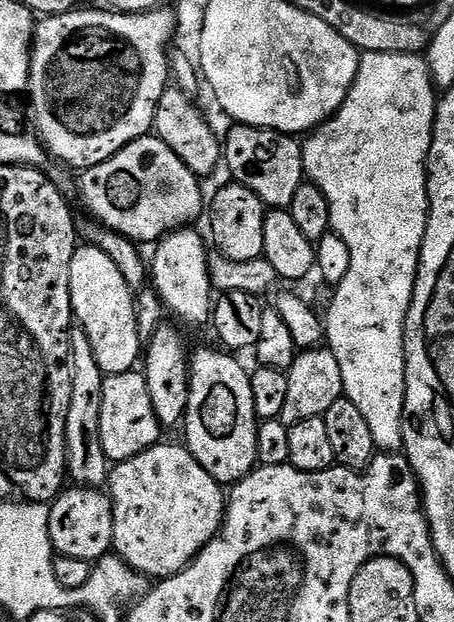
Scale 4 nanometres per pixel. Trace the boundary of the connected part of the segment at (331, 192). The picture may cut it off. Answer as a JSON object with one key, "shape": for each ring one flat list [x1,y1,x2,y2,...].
{"shape":[[379,52,361,53,358,61,358,73,339,106,338,111,324,124,319,124,301,141,302,171,305,179,324,194,330,211,330,227,340,238,344,238,344,246,348,246,348,270,344,278,333,289,334,297,330,300,330,309,324,312,324,344,330,353,340,362,340,378,345,399,360,410,361,416,368,422,368,430,372,432,375,449,386,454,394,454,402,447,402,411,406,397,406,351,404,350,404,326,406,315,412,302,412,294,416,286,418,273,418,255,422,249,424,230,430,213,430,199,426,189,426,155,430,153,430,142,434,137,434,113,436,111,436,89,430,74,430,66,421,55,415,54,380,54]]}

